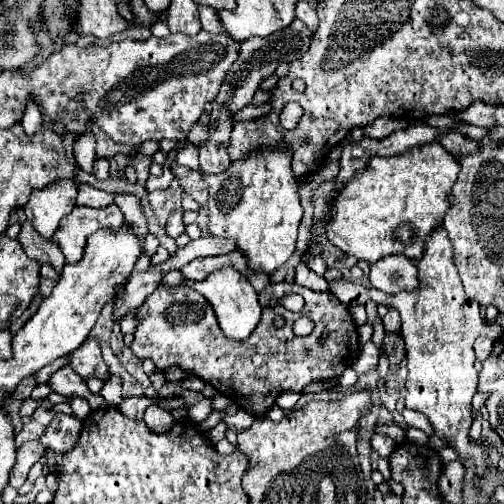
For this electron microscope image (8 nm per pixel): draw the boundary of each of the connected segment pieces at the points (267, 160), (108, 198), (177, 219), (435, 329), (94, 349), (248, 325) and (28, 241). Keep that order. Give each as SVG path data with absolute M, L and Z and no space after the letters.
M193 124L187 134L187 144L177 155L176 162L198 171L209 184L209 234L235 240L237 250L243 252L249 268L271 276L295 252L297 230L303 218L297 194L299 184L291 170L291 156L289 152L261 152L261 156L249 156L249 160L241 160L241 164L231 164L223 174L207 175L200 171L197 148L207 140L207 134L209 124Z
M79 184L79 196L77 204L81 206L93 206L93 208L105 208L113 202L113 196L109 192L103 192L97 186L91 184Z
M179 210L179 212L173 212L173 214L169 216L169 222L167 222L167 226L165 226L165 232L167 232L171 238L179 238L179 236L185 232L185 224L183 224L181 216L183 216L181 210Z
M437 228L425 244L425 256L417 262L421 286L413 292L399 292L395 296L383 294L375 288L365 288L361 284L353 284L349 280L329 282L331 292L347 306L353 308L357 304L367 304L373 300L375 304L389 304L401 314L403 322L403 340L409 360L409 376L407 376L407 394L405 406L425 414L433 426L435 436L447 442L461 460L475 462L475 484L481 484L489 466L483 458L483 446L479 440L469 438L469 430L473 424L471 400L477 392L477 370L475 370L475 352L473 342L479 336L490 335L493 340L503 333L497 323L485 324L479 314L479 304L469 300L463 292L463 284L459 280L457 268L453 264L453 246L447 238L445 228Z
M89 336L85 344L81 344L69 354L69 366L83 378L87 376L101 376L105 380L109 378L109 370L101 358L101 346L93 336Z
M225 266L221 270L215 270L203 282L193 282L191 288L195 288L199 294L203 294L209 300L209 304L215 310L217 322L227 338L241 342L253 334L253 330L257 328L257 322L261 320L261 304L255 288L249 284L249 280L245 280L241 272L237 272L231 266Z
M25 220L25 224L21 226L21 232L17 236L17 240L23 244L25 248L25 254L29 258L35 258L37 262L45 264L53 264L57 272L63 270L65 266L65 256L59 248L59 244L55 240L49 240L49 238L43 238L41 234L37 234L33 228L31 228L31 222Z

